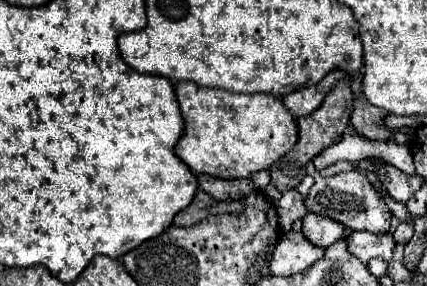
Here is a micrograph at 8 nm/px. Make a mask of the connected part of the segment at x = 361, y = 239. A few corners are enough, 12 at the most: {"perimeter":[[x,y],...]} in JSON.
{"perimeter":[[373,232],[345,236],[347,250],[361,262],[393,258],[393,236]]}

